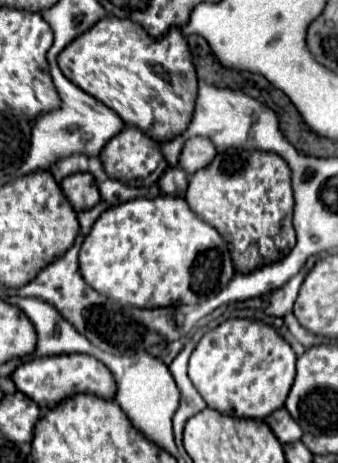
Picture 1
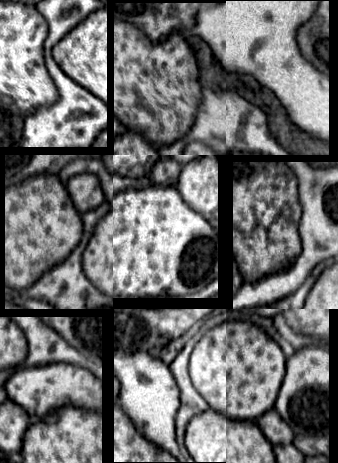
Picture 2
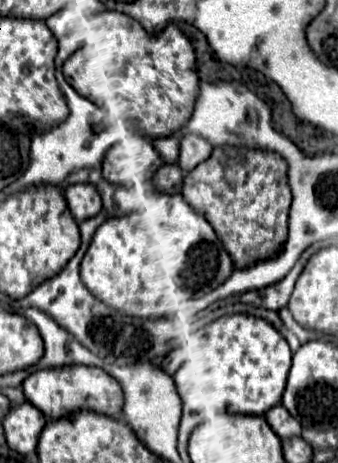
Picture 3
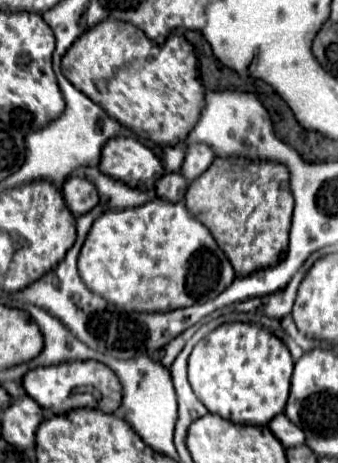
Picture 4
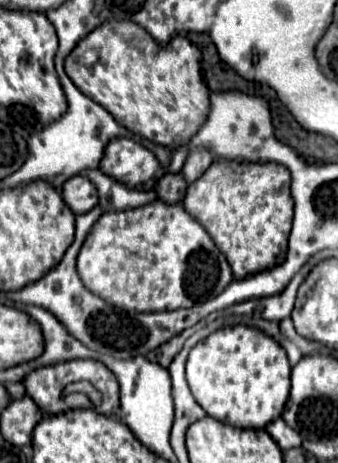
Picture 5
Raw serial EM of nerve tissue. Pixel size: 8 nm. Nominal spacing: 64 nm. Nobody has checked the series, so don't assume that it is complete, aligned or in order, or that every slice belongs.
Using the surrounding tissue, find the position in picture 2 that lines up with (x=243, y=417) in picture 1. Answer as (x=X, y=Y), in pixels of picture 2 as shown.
(x=233, y=417)

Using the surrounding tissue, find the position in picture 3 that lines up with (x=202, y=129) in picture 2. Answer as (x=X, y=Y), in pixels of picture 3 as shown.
(x=198, y=120)

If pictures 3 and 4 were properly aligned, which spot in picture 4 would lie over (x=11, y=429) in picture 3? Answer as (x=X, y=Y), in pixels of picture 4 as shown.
(x=8, y=422)

